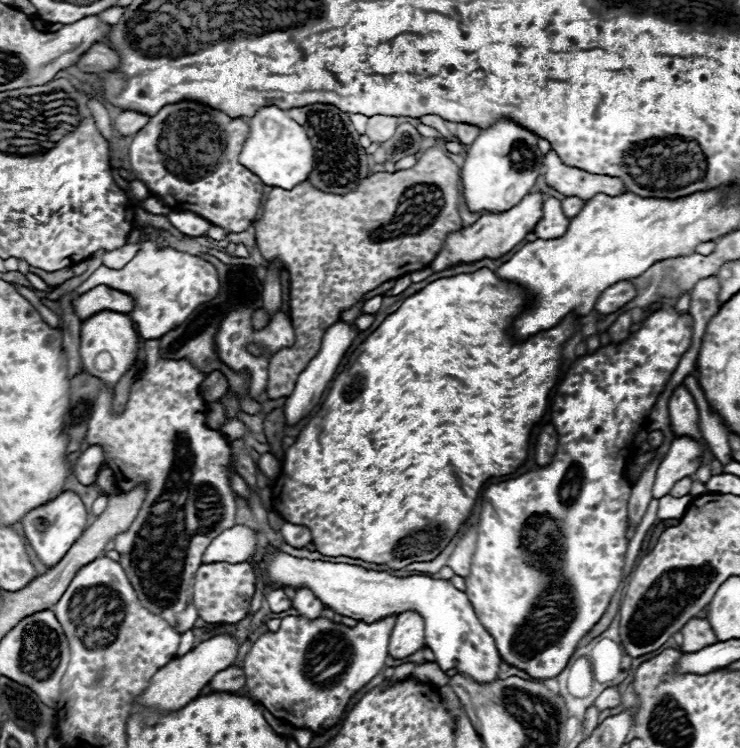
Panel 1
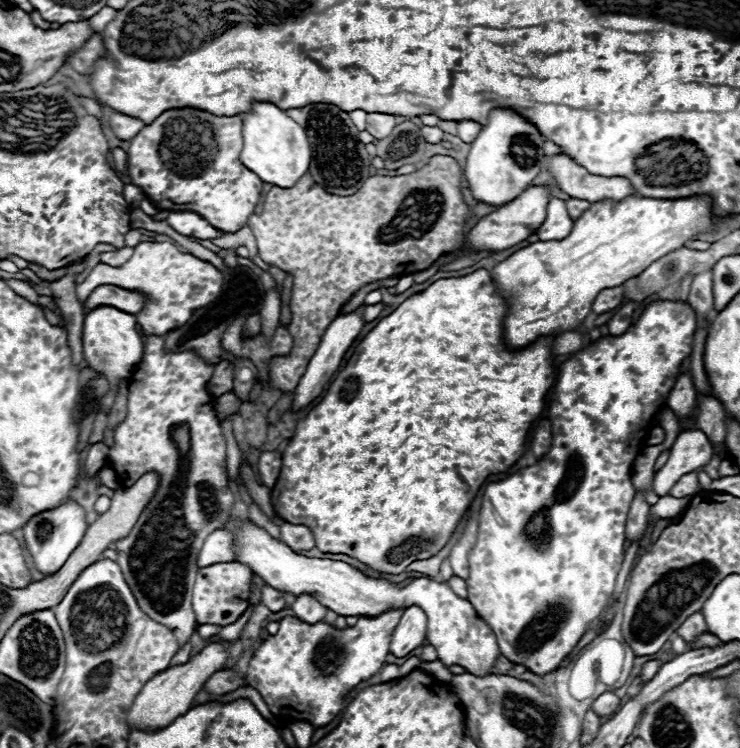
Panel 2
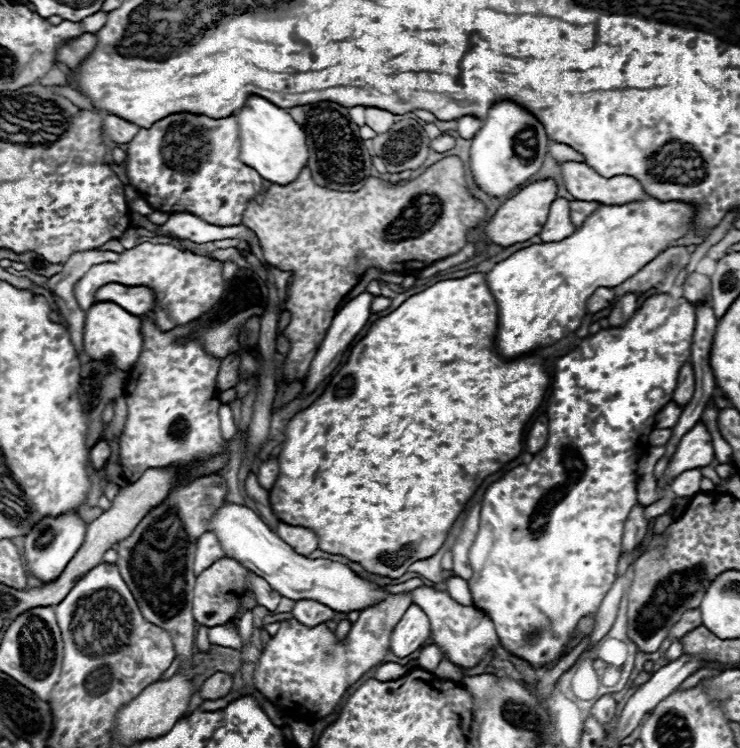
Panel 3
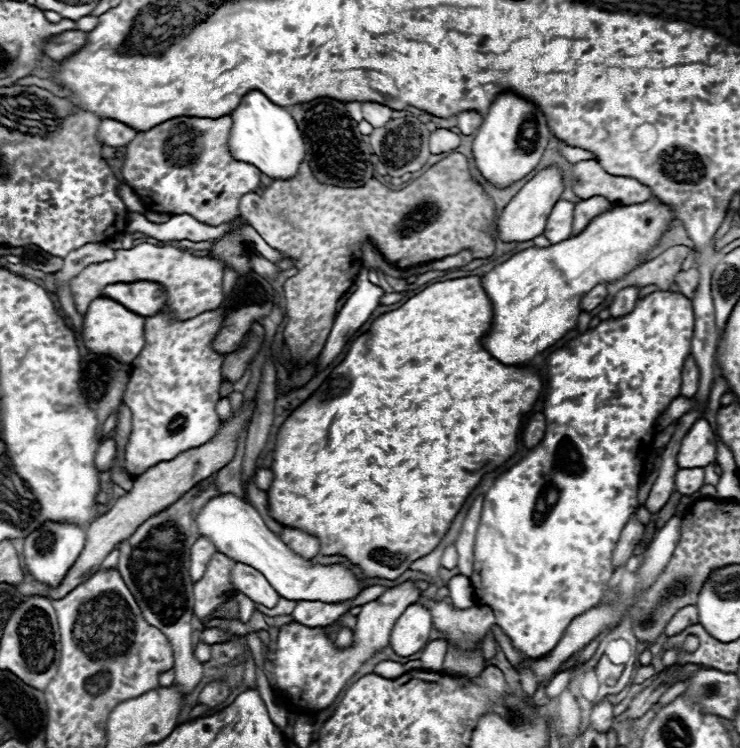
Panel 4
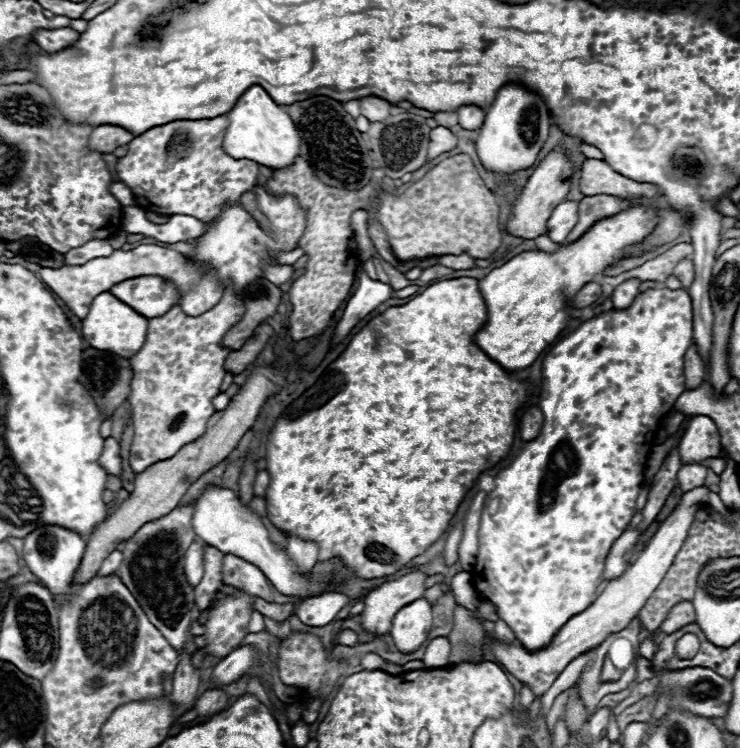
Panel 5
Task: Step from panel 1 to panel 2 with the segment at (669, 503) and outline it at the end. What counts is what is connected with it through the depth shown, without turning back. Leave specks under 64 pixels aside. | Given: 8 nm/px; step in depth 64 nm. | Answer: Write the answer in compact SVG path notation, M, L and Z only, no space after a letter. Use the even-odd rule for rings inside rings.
M662 496L652 508L650 514L654 514L656 518L674 518L678 514L682 514L688 506L692 496L684 496L684 498L674 498L674 496Z

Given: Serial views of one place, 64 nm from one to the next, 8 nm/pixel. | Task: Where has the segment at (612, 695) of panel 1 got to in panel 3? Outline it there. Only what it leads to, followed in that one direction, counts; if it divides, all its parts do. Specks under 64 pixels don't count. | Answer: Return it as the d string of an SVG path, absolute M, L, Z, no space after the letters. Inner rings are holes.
M604 694L594 702L592 716L596 716L596 720L600 724L608 724L608 722L614 720L614 716L616 716L616 700L612 698L612 694Z

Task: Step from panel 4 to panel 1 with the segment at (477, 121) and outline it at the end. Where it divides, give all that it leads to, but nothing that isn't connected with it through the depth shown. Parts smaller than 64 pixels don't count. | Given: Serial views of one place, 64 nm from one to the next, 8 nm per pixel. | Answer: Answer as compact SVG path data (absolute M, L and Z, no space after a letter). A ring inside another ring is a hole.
M458 124L458 128L456 128L456 136L458 136L458 140L462 142L462 144L472 144L476 138L478 138L478 134L480 134L480 128L476 128L476 126L470 126L470 124Z

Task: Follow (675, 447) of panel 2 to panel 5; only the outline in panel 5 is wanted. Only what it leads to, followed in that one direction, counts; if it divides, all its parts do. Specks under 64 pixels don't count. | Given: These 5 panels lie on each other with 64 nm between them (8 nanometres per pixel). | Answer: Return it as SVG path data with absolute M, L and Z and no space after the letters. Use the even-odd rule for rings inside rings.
M694 416L680 440L682 464L702 464L708 458L716 458L720 452L720 434L714 420L708 416Z

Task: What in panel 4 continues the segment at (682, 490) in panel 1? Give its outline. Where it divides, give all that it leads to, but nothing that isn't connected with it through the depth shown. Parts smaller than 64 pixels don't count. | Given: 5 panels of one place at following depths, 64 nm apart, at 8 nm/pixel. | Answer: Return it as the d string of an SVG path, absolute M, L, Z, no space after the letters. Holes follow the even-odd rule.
M682 468L676 472L674 490L684 496L696 494L702 484L704 484L704 468Z

